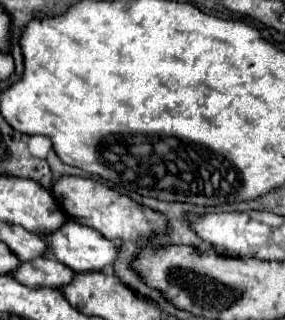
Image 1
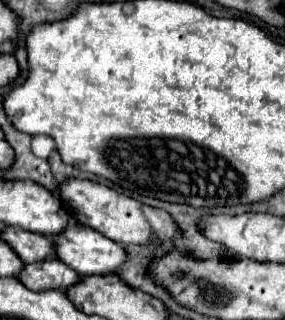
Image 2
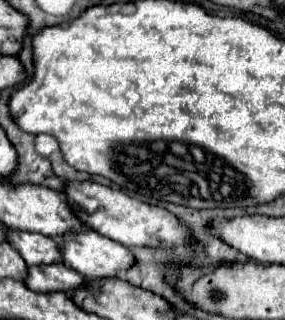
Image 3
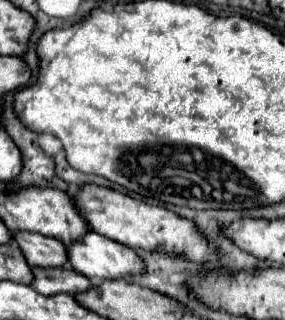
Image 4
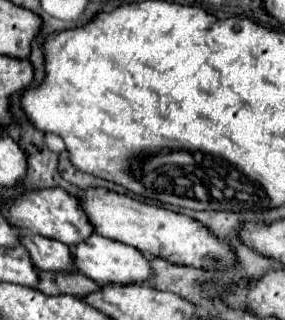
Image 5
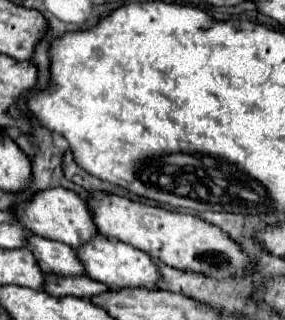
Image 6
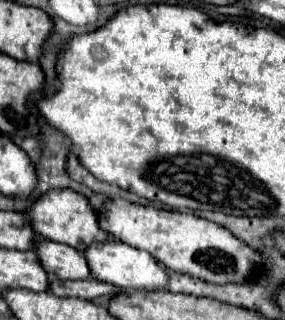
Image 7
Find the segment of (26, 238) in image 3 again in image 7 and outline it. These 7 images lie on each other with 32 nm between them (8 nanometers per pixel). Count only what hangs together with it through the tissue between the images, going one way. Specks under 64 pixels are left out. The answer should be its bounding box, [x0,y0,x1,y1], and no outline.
[34,240,90,280]

